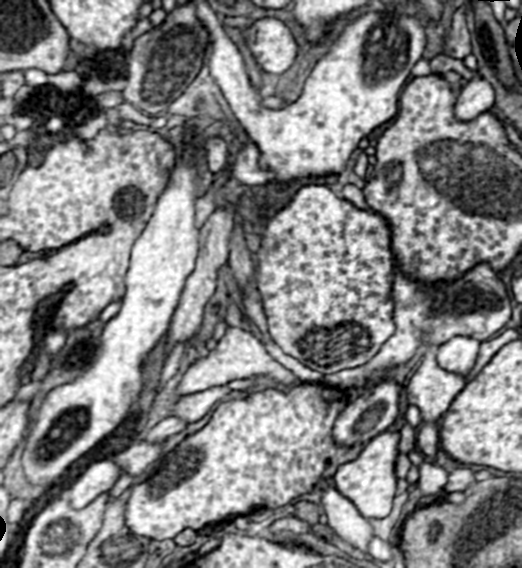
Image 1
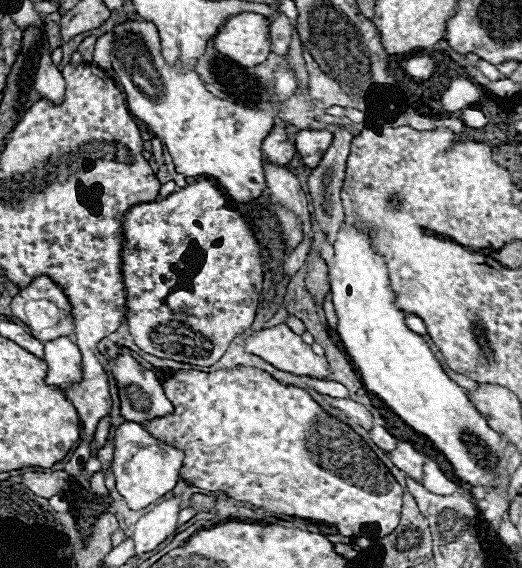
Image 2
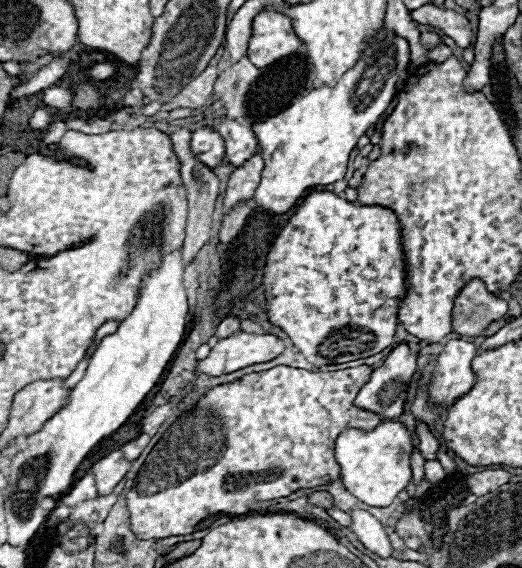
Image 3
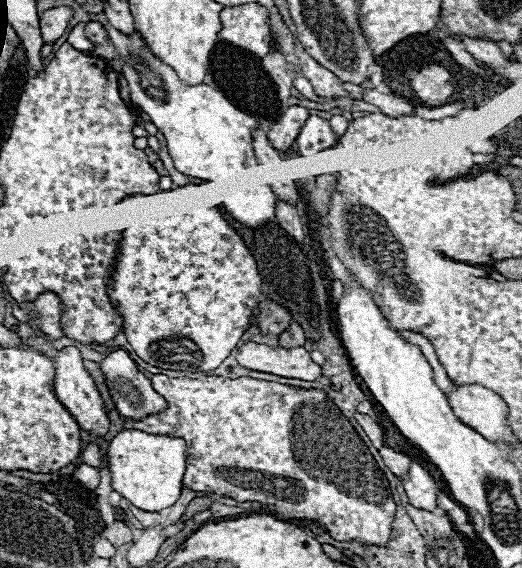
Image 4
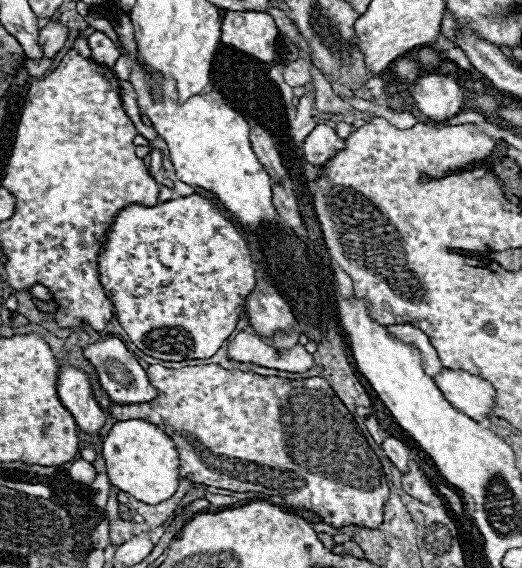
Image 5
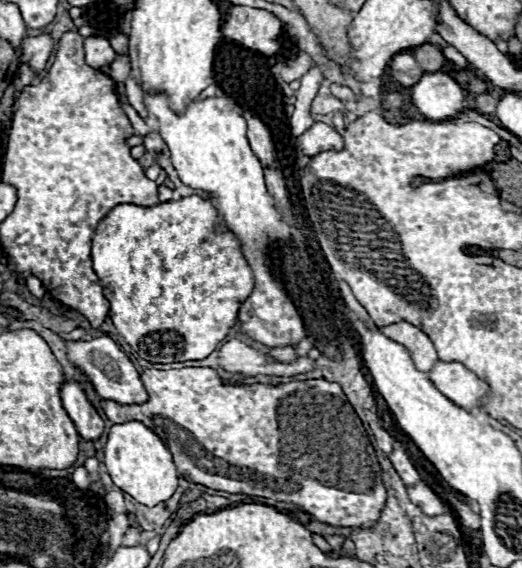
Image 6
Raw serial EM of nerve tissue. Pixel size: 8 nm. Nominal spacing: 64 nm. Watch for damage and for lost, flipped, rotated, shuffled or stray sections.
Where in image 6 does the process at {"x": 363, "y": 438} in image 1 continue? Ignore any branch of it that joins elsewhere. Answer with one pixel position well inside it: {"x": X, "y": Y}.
{"x": 113, "y": 376}

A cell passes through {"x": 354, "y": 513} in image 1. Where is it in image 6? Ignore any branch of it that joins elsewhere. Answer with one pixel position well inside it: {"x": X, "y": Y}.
{"x": 129, "y": 560}

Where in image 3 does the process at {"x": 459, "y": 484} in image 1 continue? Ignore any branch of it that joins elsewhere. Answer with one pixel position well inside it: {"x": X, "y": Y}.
{"x": 487, "y": 481}

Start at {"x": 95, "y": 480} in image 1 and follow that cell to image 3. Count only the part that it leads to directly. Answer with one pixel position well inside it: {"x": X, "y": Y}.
{"x": 84, "y": 490}

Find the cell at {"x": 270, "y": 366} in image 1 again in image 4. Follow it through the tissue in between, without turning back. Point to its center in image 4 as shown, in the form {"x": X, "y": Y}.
{"x": 295, "y": 363}

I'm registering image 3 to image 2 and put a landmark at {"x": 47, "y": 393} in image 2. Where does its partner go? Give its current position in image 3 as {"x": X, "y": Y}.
{"x": 474, "y": 395}

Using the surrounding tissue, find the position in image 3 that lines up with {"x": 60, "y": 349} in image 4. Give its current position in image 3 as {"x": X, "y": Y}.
{"x": 464, "y": 341}

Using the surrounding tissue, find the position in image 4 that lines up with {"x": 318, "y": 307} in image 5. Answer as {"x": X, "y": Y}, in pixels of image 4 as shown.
{"x": 320, "y": 313}

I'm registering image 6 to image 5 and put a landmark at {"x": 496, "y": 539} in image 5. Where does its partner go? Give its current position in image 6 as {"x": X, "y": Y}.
{"x": 503, "y": 547}

